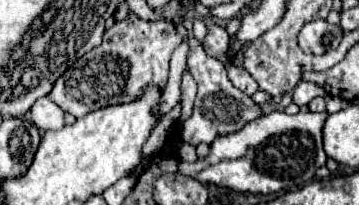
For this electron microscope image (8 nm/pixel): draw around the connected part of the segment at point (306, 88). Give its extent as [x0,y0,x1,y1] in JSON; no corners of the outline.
[292,81,326,107]

